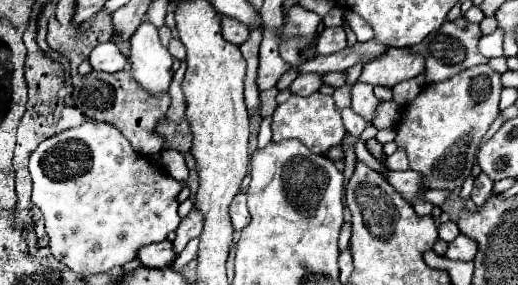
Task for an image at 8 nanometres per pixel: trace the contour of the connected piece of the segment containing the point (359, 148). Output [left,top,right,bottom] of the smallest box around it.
[355,141,385,171]

